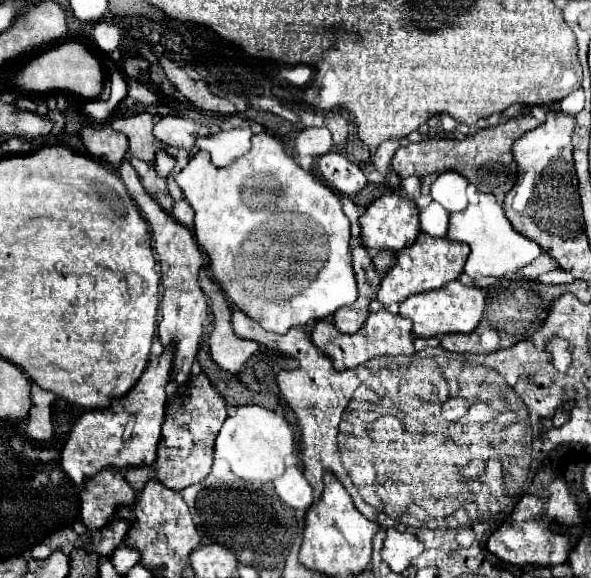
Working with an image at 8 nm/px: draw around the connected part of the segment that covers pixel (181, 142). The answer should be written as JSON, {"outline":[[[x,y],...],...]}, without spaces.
{"outline":[[[166,115],[162,117],[156,125],[154,125],[154,135],[172,147],[178,149],[186,149],[192,151],[196,147],[196,139],[200,135],[200,125],[192,119],[184,119],[184,117],[174,117],[174,115]]]}

